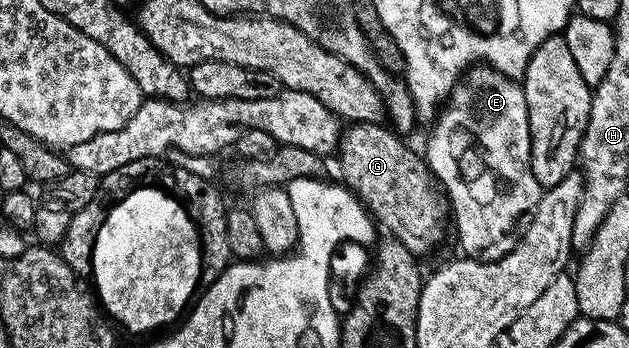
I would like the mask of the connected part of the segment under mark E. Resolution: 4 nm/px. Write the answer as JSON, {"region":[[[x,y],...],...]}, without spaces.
{"region":[[[470,66],[448,95],[446,105],[437,113],[434,125],[436,127],[428,138],[426,161],[428,169],[439,180],[449,198],[456,238],[464,249],[461,251],[477,262],[496,262],[512,250],[514,242],[508,239],[508,233],[524,213],[525,217],[536,209],[542,193],[538,180],[534,180],[530,160],[530,124],[523,85],[517,79],[498,72],[494,66]]]}

